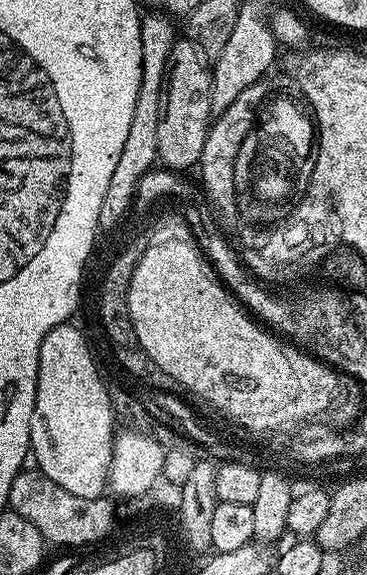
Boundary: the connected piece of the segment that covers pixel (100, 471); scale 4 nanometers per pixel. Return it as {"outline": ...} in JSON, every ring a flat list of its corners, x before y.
{"outline":[[71,322,58,325,46,333,38,357,38,385,34,401,34,417,30,421,30,455,41,473,76,497,98,498,108,487,108,474,112,464,112,444,118,429,111,426,108,402,103,387,93,371,91,359,84,343,89,340,85,332,72,327]]}

